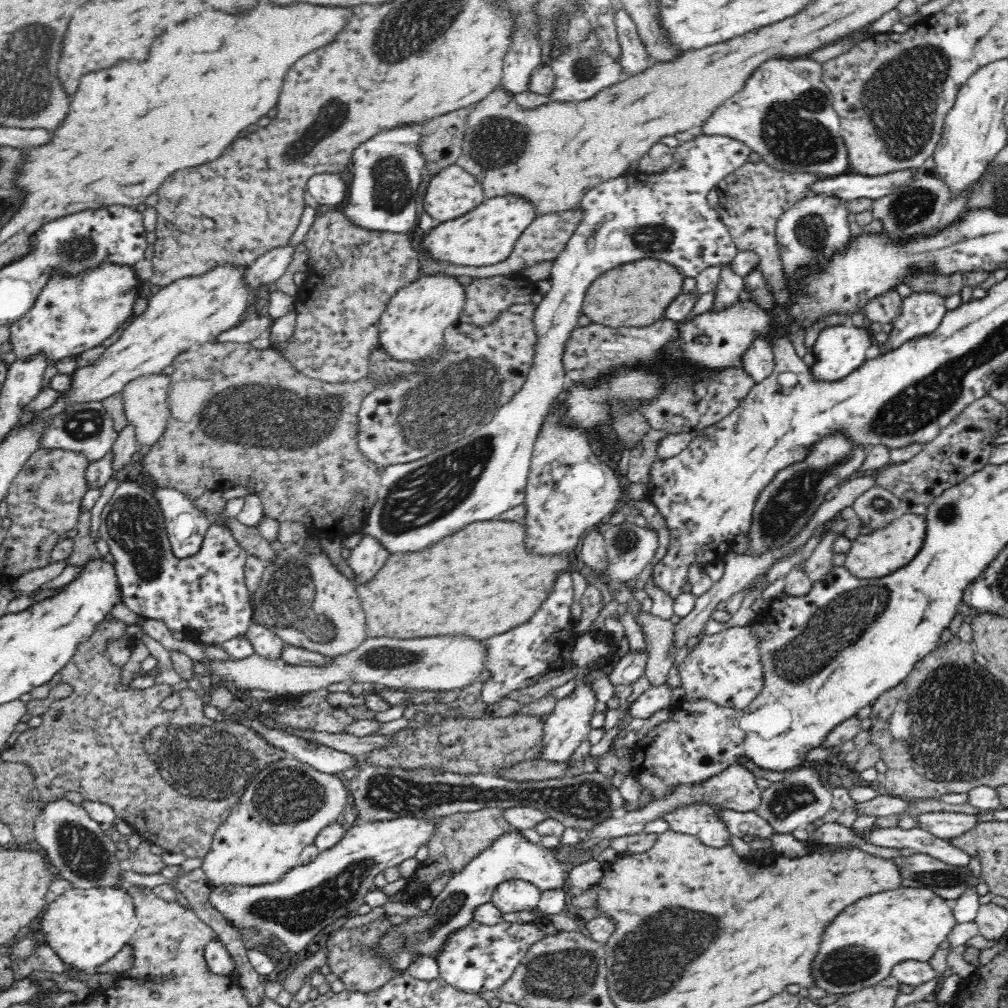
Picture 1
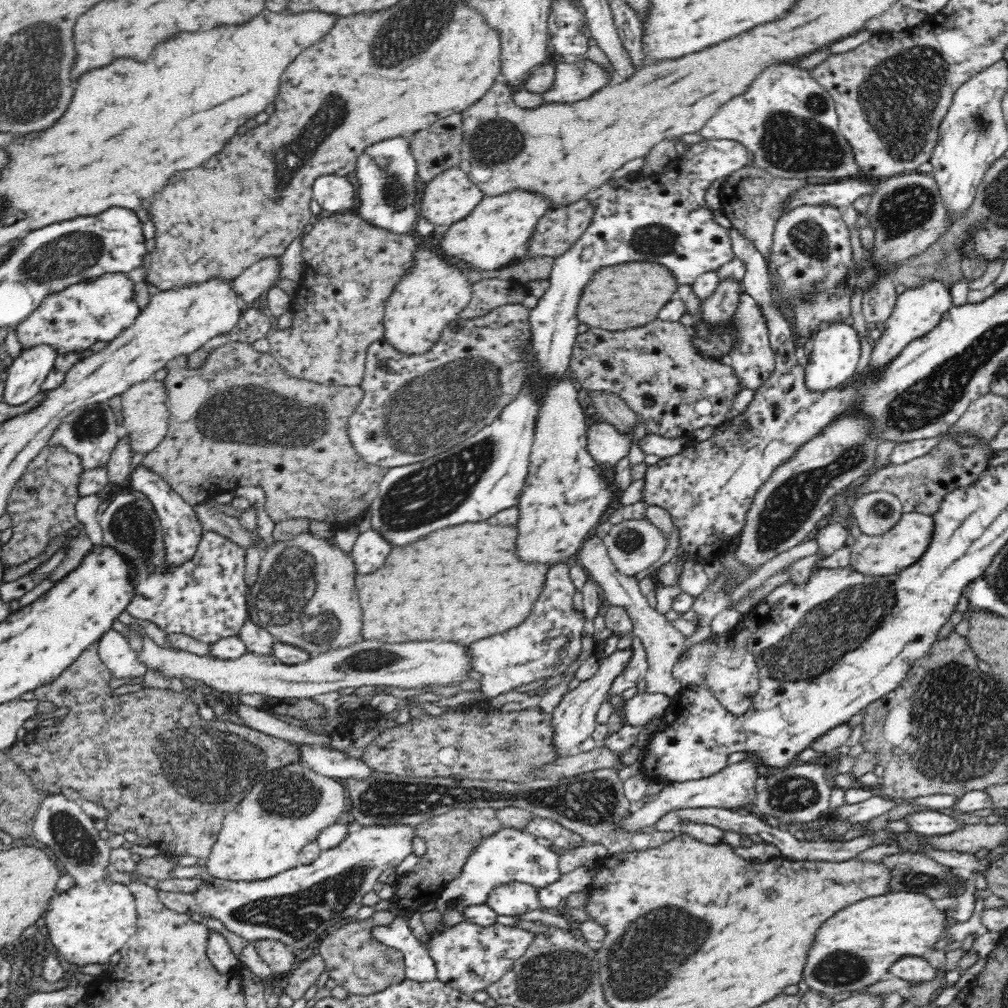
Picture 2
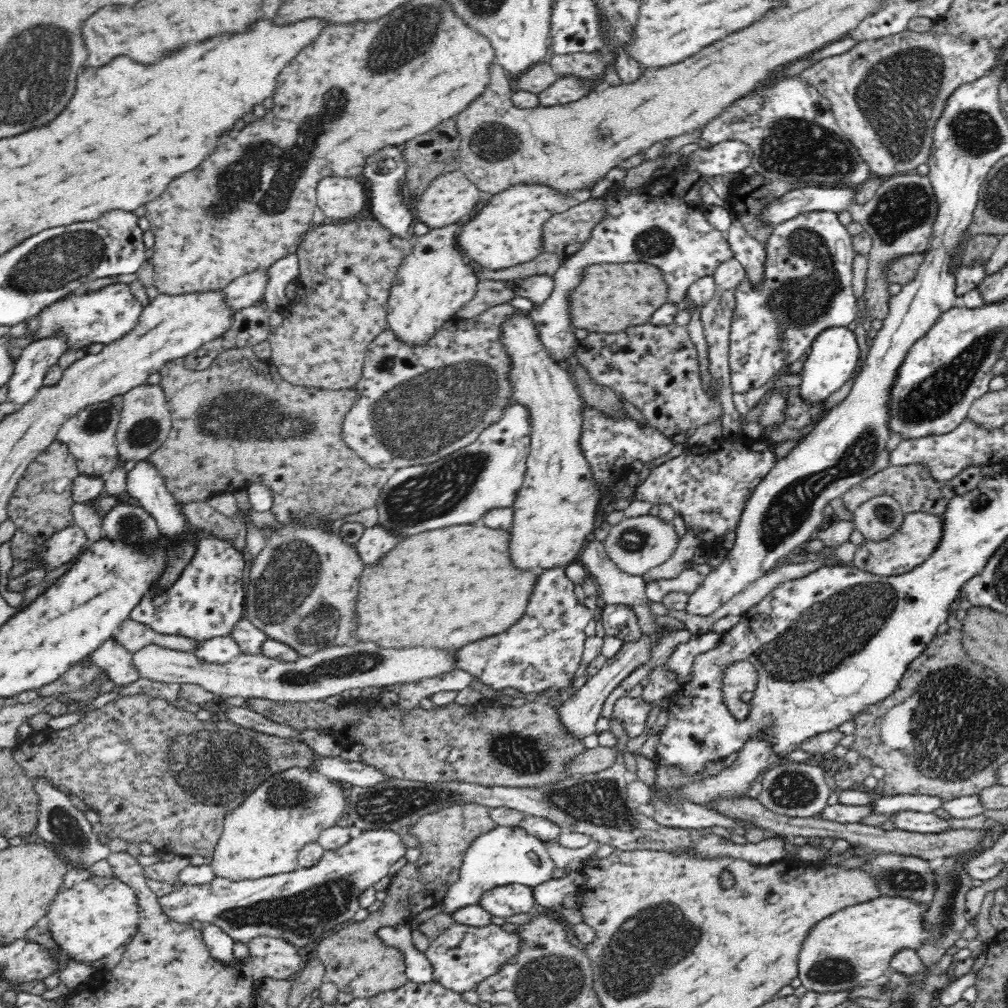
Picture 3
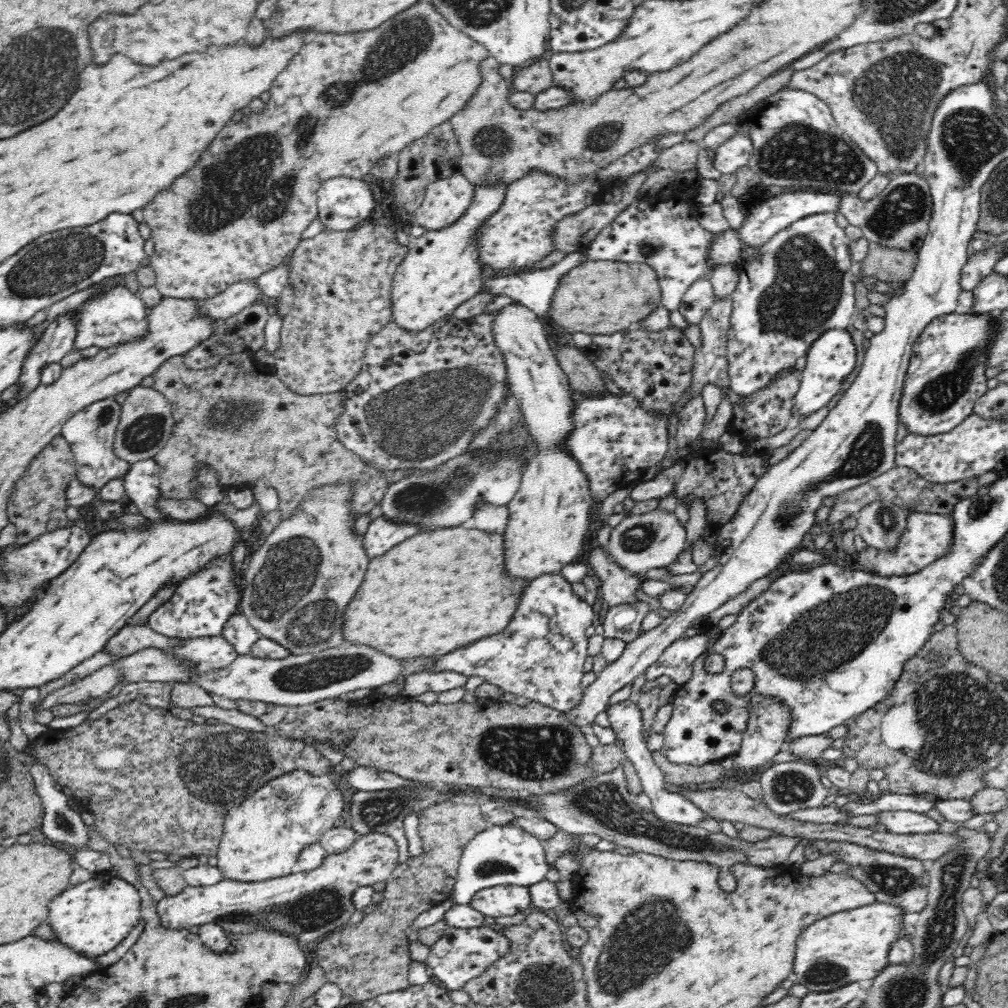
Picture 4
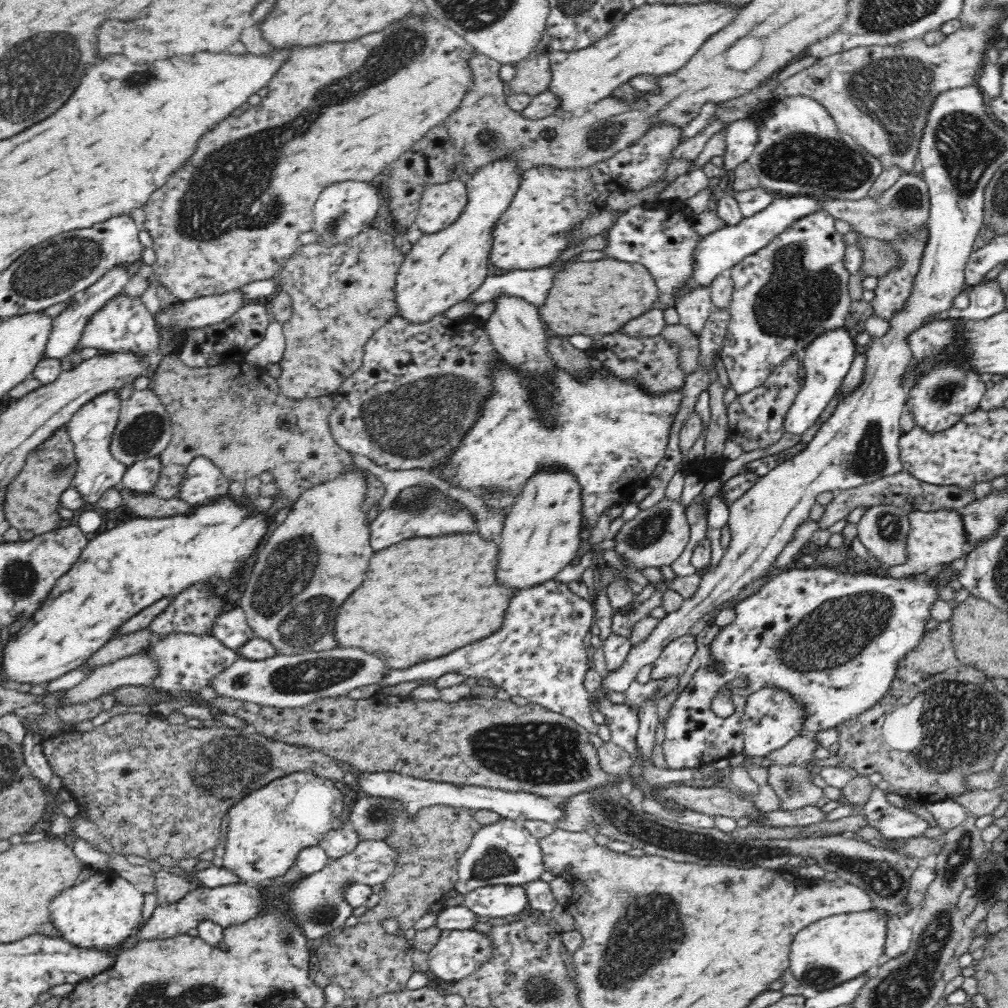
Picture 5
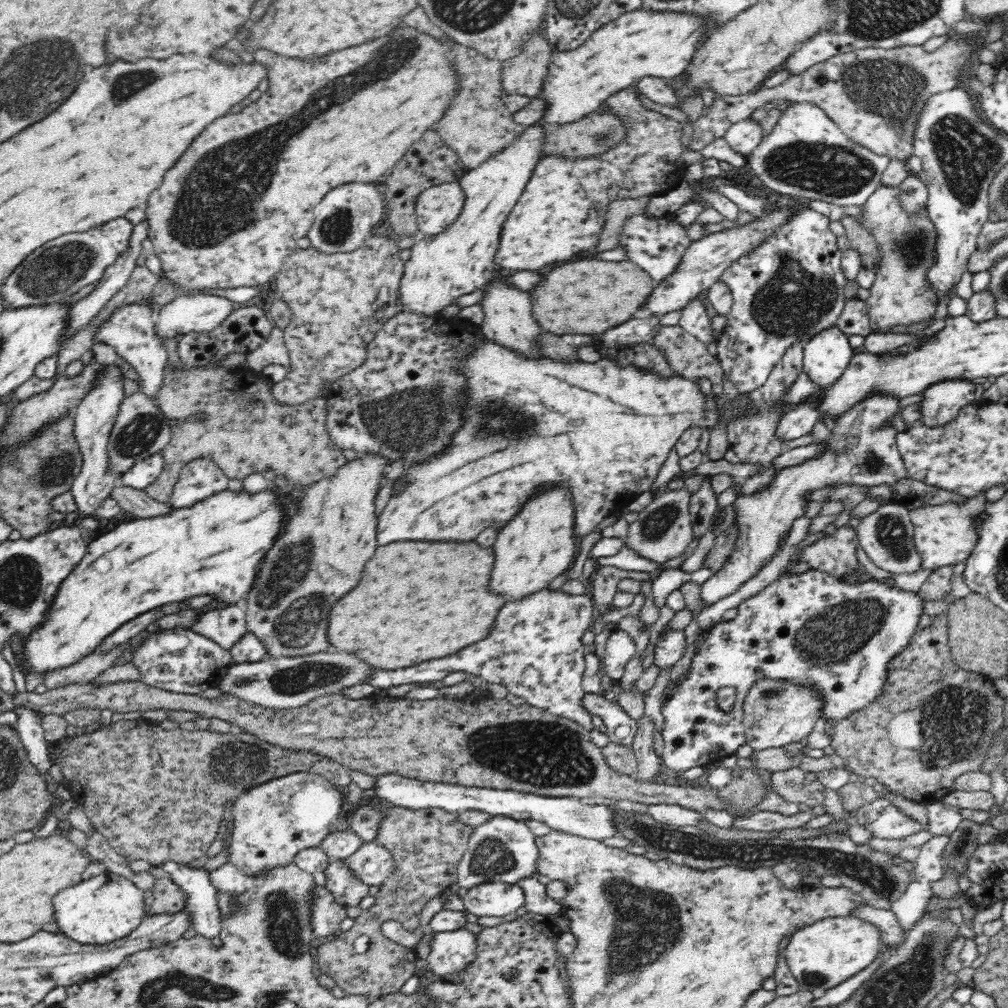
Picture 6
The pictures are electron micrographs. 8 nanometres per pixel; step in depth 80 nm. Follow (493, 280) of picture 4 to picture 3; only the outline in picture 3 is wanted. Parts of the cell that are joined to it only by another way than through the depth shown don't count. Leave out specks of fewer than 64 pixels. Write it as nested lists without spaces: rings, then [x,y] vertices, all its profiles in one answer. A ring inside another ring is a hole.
[[[534,274],[522,280],[502,280],[502,283],[514,291],[514,296],[527,298],[532,302],[532,308],[541,309],[544,301],[553,293],[554,277],[547,274]]]

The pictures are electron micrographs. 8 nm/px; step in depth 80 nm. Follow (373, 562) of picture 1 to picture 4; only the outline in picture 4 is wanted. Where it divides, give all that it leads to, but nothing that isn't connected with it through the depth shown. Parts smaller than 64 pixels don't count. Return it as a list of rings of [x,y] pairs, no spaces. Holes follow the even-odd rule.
[[[383,514],[376,517],[369,524],[367,532],[363,534],[366,555],[370,558],[382,556],[392,546],[404,542],[404,538],[410,538],[414,534],[422,532],[418,524],[413,522],[394,522]]]

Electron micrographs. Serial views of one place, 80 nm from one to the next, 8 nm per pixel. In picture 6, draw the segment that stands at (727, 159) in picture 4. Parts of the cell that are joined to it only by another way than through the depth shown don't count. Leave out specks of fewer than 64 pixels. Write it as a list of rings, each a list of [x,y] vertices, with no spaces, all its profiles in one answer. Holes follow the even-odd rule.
[[[752,118],[737,122],[725,135],[728,145],[741,155],[743,161],[749,159],[751,152],[761,144],[762,139],[761,128]]]

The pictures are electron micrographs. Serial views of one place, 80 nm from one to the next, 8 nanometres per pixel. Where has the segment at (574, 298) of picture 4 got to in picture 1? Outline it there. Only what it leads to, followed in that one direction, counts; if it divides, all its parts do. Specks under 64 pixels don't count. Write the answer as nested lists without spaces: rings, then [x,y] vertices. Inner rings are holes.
[[[642,259],[626,263],[596,278],[584,298],[581,314],[586,314],[590,323],[604,326],[642,327],[654,324],[662,318],[666,306],[682,293],[684,277],[676,267],[656,259]]]

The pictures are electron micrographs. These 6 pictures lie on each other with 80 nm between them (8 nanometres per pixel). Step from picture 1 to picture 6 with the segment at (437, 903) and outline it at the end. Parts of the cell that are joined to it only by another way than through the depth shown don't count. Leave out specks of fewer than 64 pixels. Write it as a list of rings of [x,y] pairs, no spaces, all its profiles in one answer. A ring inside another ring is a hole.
[[[490,816],[484,824],[476,826],[468,840],[467,849],[457,866],[457,881],[460,888],[472,888],[486,881],[517,884],[520,878],[535,875],[538,858],[535,834],[524,821],[506,816]]]

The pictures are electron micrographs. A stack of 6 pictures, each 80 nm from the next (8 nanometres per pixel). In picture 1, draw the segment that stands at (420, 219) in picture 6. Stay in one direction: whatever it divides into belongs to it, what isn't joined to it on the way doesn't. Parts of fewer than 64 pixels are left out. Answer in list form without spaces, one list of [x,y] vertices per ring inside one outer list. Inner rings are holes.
[[[453,164],[443,168],[431,178],[426,190],[423,208],[435,221],[435,224],[439,224],[469,213],[473,208],[482,204],[486,199],[484,196],[481,184],[460,165]]]

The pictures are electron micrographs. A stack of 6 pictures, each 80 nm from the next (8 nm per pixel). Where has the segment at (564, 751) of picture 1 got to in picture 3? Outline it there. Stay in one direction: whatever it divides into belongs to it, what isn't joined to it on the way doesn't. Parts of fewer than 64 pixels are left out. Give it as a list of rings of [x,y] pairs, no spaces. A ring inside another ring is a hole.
[[[660,628],[654,634],[642,634],[638,640],[628,641],[623,643],[618,654],[614,658],[608,659],[606,664],[600,668],[600,671],[595,676],[588,679],[586,684],[579,687],[578,692],[570,697],[561,707],[557,708],[560,715],[560,722],[578,738],[584,738],[594,734],[596,730],[596,720],[601,716],[603,704],[608,696],[612,694],[632,674],[637,668],[642,665],[648,665],[651,661],[651,654],[654,645],[657,645],[666,635],[672,631],[677,631],[679,628]]]

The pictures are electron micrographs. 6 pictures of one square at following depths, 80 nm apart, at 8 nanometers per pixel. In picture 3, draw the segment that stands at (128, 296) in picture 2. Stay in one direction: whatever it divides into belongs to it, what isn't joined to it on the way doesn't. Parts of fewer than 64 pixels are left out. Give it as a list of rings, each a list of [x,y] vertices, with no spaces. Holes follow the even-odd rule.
[[[112,284],[96,292],[75,296],[70,293],[62,300],[51,304],[37,317],[28,320],[30,334],[36,339],[54,335],[54,330],[61,330],[68,339],[69,348],[85,349],[91,344],[110,345],[124,338],[138,324],[145,306],[138,301],[127,284]]]

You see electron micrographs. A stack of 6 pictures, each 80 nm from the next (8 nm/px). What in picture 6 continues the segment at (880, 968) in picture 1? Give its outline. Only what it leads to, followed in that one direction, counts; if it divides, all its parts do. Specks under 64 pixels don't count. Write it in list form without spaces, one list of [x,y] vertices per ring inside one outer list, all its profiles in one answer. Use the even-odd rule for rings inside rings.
[[[852,915],[825,918],[795,931],[782,957],[798,981],[800,991],[816,988],[827,991],[868,967],[878,954],[881,942],[876,925]]]

